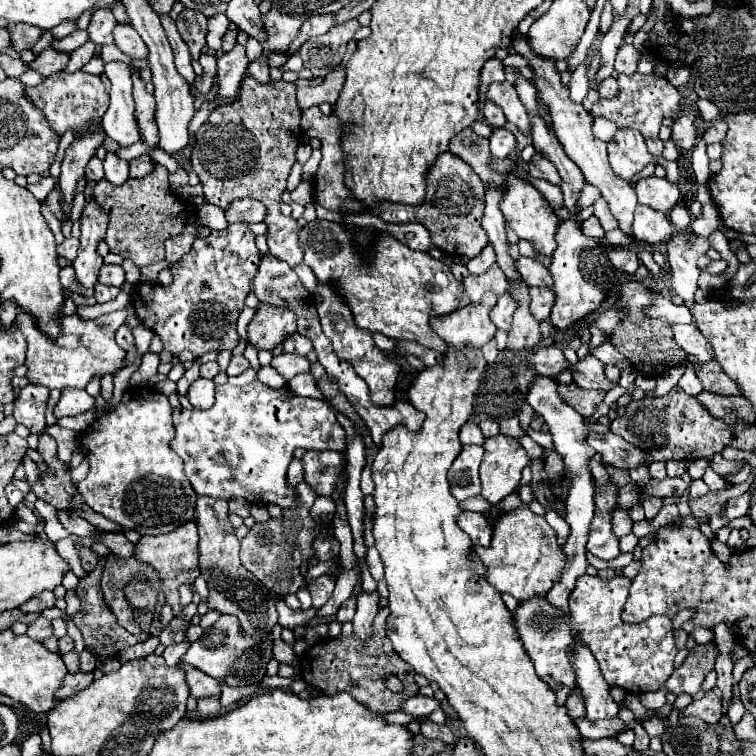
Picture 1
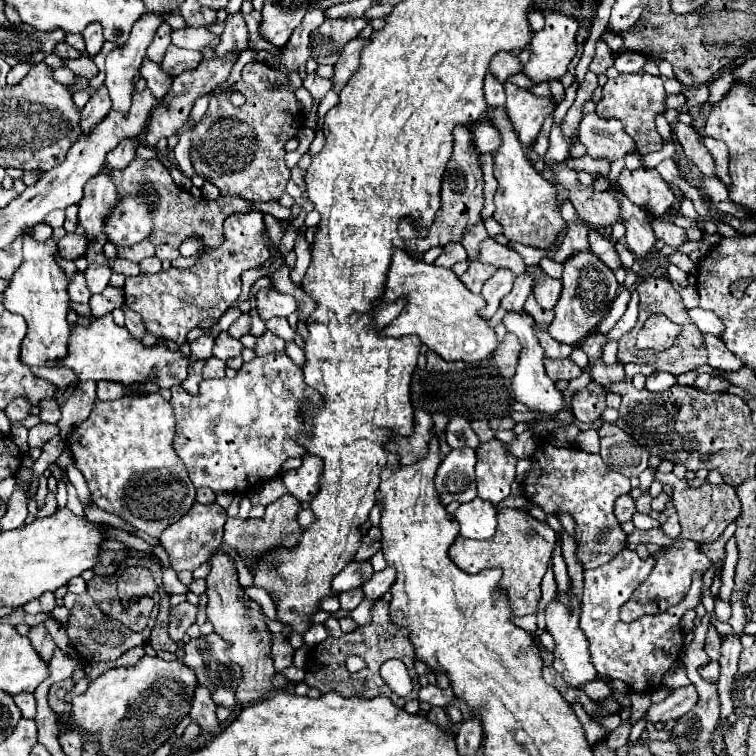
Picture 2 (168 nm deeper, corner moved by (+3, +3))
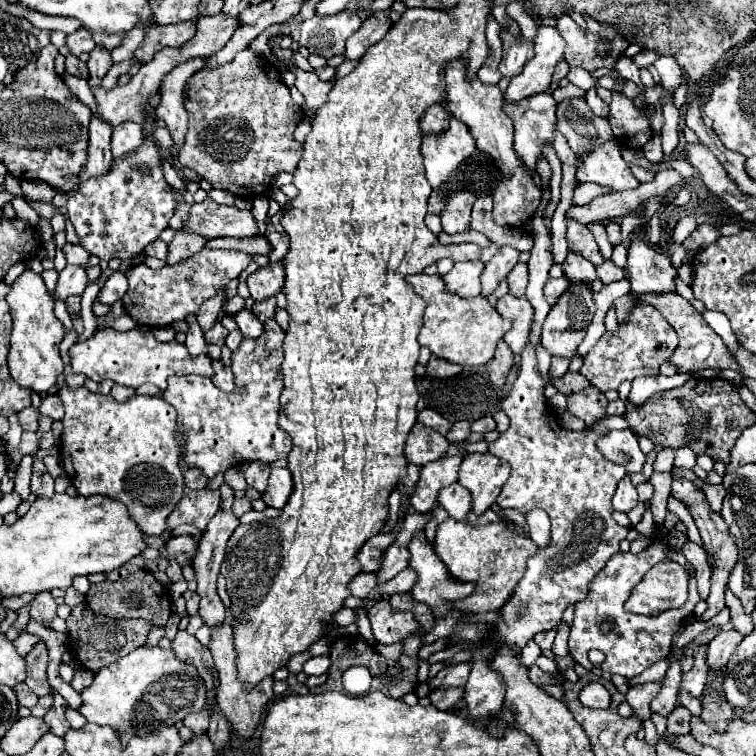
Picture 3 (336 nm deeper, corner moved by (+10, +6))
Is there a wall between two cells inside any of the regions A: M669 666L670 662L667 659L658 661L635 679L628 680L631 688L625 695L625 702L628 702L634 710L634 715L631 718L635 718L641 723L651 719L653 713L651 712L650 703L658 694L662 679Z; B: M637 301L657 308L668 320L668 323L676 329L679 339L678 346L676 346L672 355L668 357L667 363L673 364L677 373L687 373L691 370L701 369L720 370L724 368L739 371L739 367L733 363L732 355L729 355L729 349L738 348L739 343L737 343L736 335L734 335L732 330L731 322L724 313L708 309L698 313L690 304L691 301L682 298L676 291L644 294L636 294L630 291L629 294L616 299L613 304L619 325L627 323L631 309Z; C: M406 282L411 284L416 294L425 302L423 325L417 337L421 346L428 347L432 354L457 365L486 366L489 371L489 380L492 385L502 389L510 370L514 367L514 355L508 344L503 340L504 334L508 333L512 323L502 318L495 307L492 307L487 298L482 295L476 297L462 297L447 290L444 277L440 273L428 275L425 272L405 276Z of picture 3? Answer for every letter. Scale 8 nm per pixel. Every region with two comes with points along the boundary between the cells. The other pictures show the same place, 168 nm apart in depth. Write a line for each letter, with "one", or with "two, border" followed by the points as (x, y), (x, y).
A: two, border (660, 683), (653, 681), (635, 683), (631, 686)
B: two, border (701, 313), (703, 321), (728, 349)
C: two, border (502, 339), (496, 344), (493, 356), (486, 365)

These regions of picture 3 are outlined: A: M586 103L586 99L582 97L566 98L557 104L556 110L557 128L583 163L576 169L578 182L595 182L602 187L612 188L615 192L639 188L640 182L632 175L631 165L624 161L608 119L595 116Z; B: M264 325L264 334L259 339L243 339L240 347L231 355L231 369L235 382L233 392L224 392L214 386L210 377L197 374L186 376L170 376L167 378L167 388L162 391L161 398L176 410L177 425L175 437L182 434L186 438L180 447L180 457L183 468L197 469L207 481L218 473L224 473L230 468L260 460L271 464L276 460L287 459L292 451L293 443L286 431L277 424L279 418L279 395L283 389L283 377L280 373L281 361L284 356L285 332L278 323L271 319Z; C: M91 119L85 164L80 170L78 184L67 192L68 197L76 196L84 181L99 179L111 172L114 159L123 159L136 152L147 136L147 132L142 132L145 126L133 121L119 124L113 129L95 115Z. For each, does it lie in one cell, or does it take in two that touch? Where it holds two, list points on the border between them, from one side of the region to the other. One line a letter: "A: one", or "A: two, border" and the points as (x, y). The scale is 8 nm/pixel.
A: two, border (614, 140), (594, 147), (585, 156), (579, 156)
B: one
C: two, border (113, 129), (110, 136), (110, 151), (114, 158)

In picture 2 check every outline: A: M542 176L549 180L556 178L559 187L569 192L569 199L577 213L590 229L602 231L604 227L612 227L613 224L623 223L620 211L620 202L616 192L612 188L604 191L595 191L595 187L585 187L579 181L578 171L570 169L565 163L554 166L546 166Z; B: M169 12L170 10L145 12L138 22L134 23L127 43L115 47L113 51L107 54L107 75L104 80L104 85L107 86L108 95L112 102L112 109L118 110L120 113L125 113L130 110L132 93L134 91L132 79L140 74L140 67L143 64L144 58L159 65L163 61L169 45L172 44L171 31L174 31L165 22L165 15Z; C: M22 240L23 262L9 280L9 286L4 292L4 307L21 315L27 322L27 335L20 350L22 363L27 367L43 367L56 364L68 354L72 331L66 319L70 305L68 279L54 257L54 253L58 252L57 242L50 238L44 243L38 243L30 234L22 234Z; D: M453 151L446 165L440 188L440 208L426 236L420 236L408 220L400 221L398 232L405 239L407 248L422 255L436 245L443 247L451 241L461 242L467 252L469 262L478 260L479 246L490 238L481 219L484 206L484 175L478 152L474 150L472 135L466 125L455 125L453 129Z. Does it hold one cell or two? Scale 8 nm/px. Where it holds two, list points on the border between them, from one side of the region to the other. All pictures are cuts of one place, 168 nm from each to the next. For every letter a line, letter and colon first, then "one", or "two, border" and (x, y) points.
A: one
B: two, border (164, 20), (157, 27), (150, 44), (146, 48), (144, 52), (145, 57)
C: one
D: two, border (482, 222), (469, 225), (462, 234), (461, 242)

